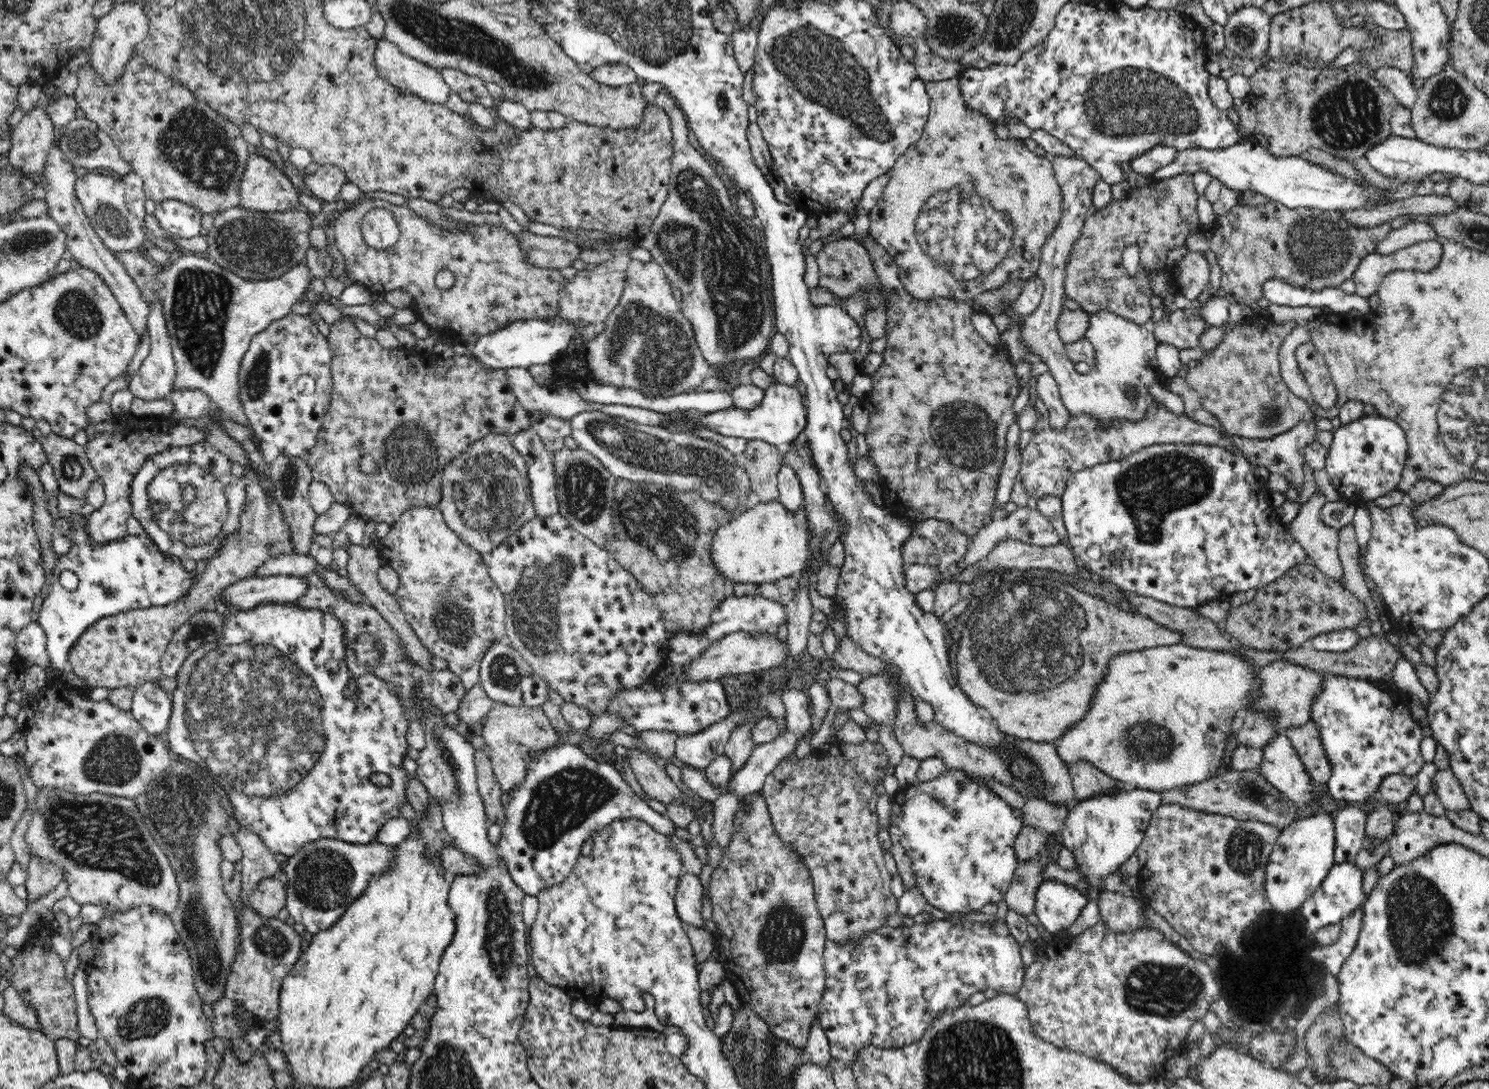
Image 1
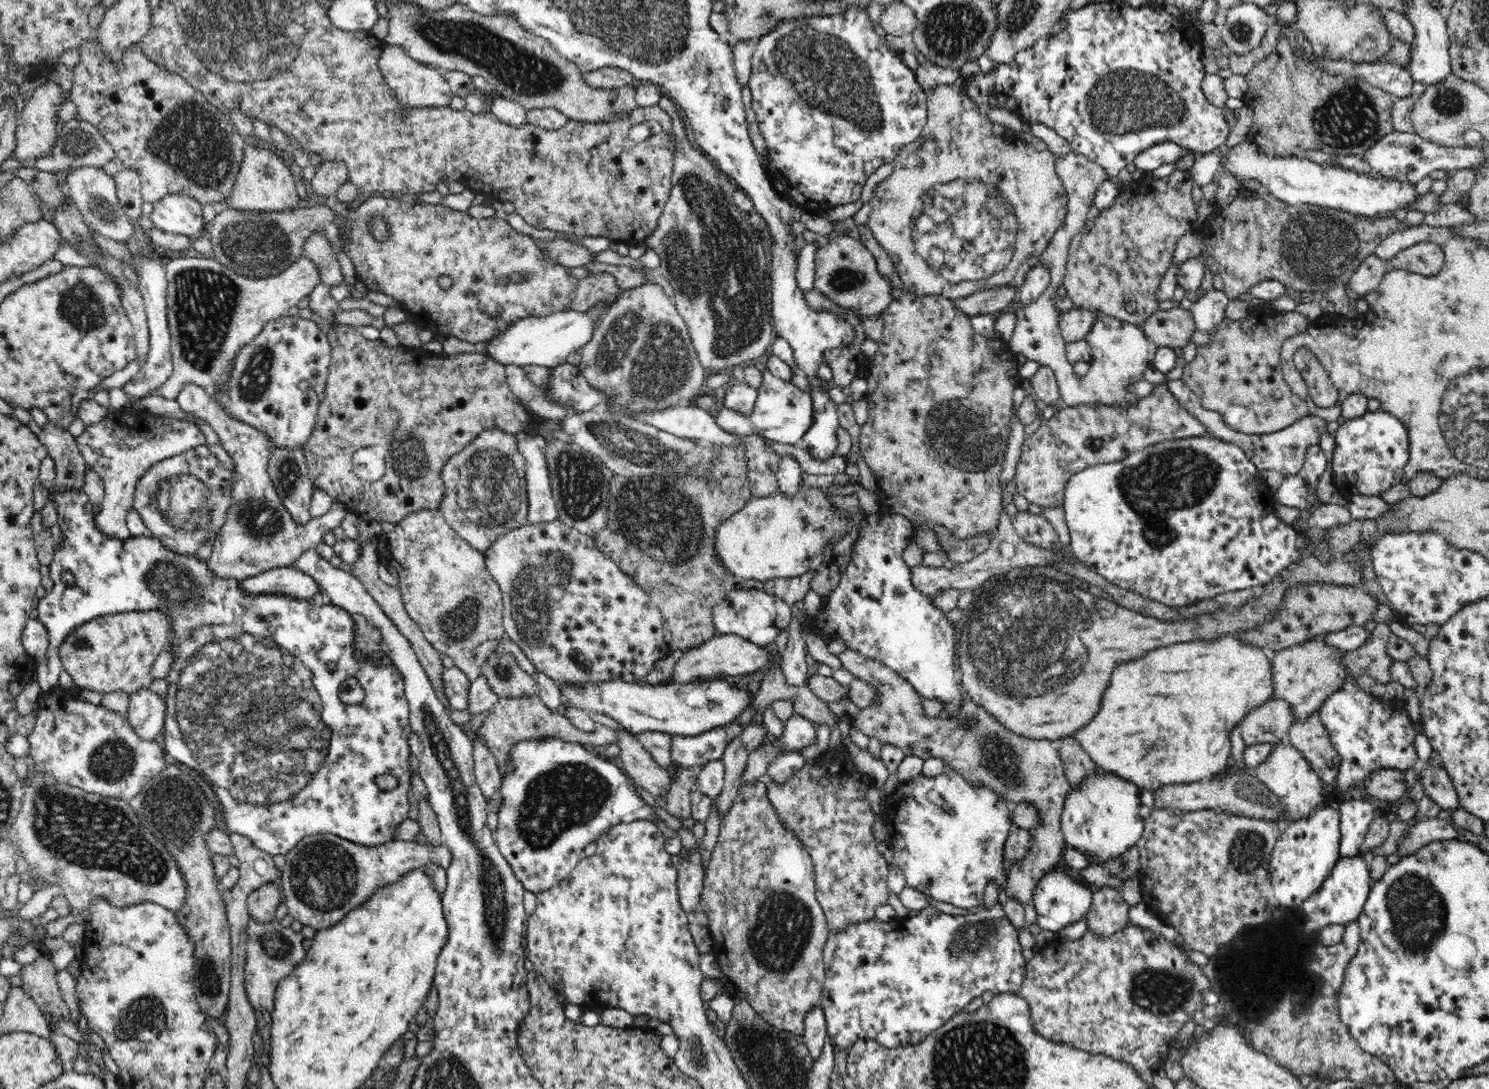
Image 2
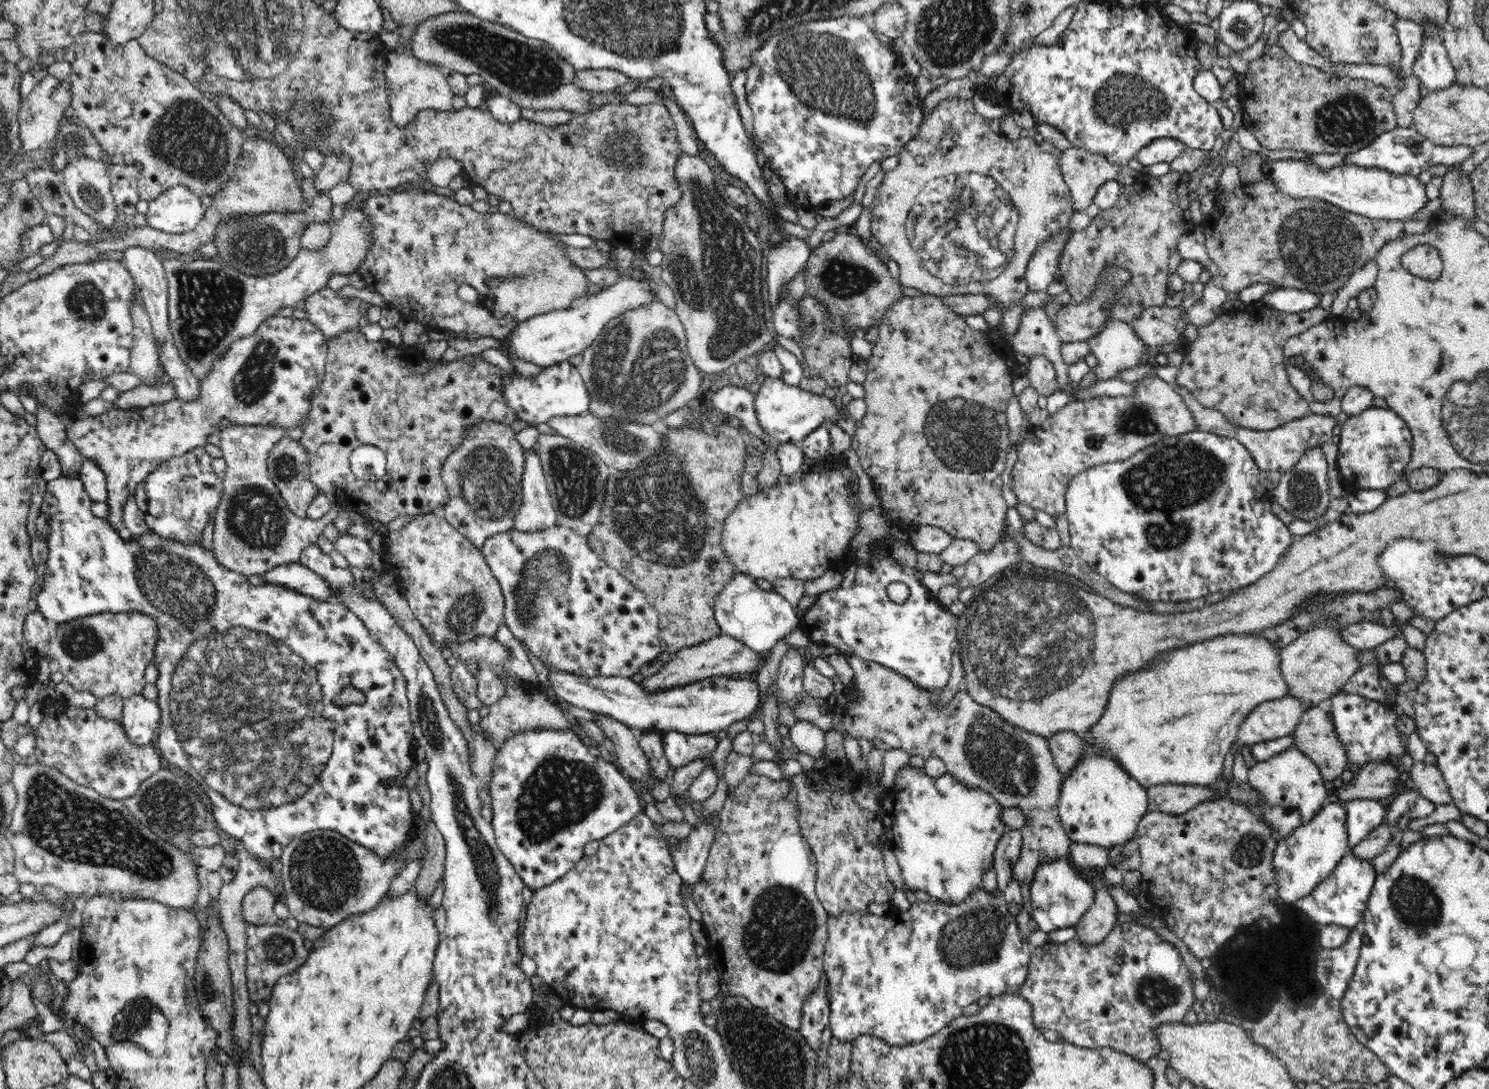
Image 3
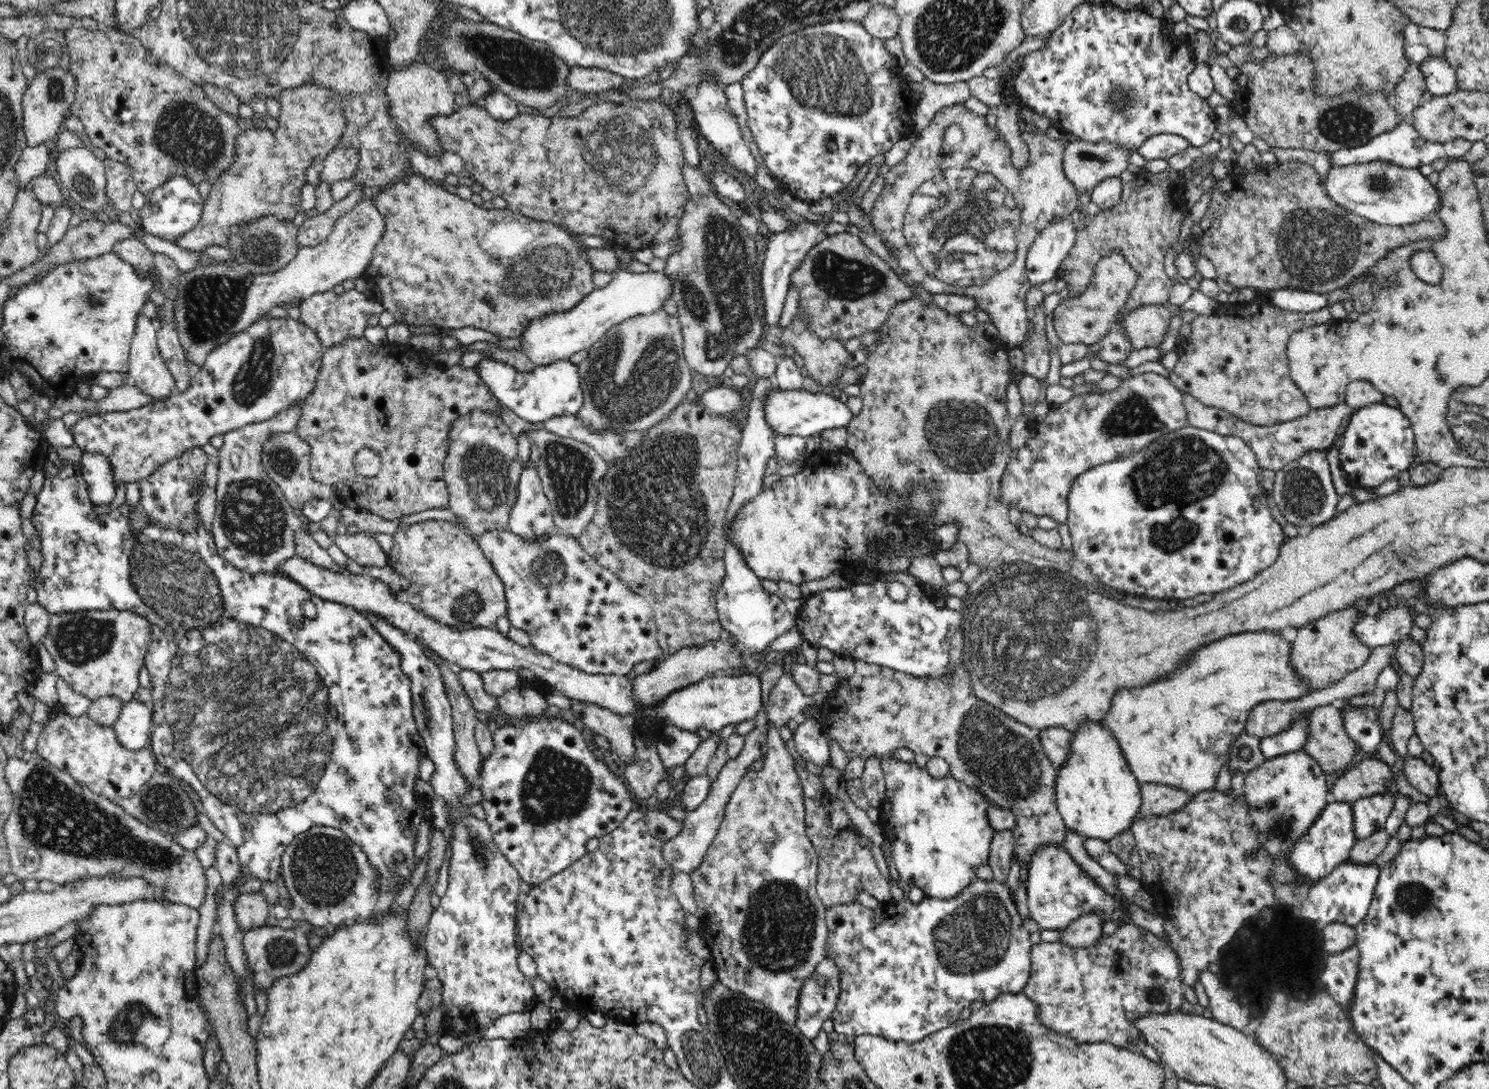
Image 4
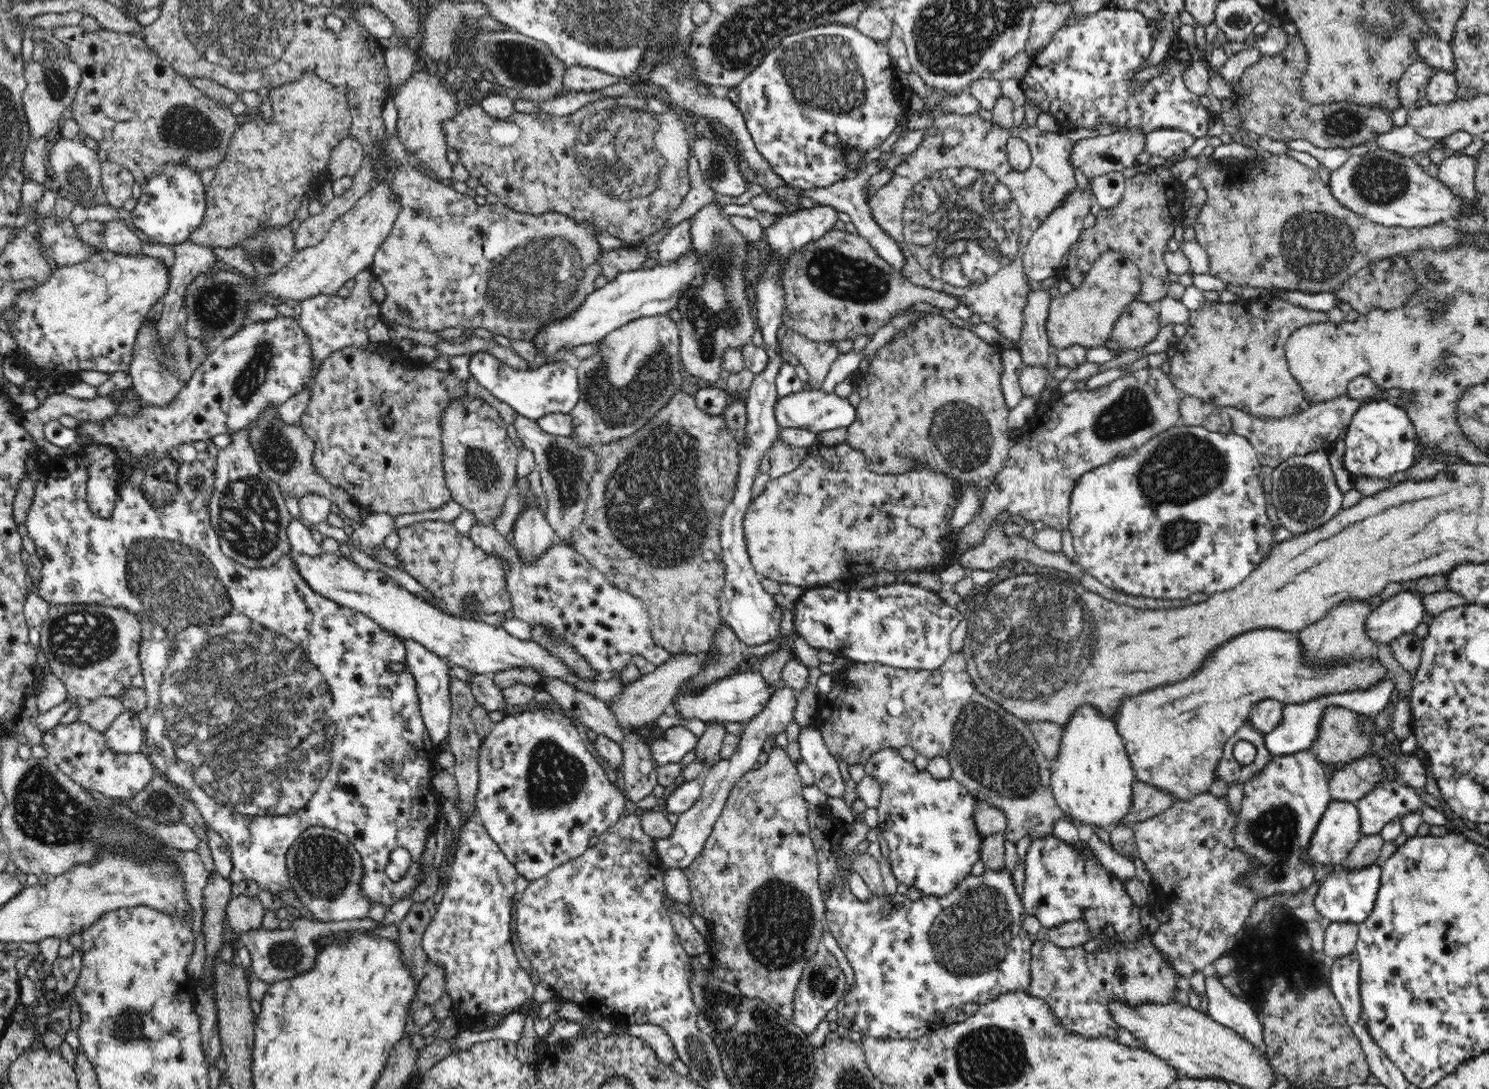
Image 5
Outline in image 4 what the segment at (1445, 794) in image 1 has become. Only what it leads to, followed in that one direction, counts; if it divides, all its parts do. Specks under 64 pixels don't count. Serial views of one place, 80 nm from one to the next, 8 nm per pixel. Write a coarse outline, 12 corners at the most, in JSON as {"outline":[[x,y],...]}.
{"outline":[[1408,757],[1404,774],[1428,798],[1443,793],[1433,765]]}

